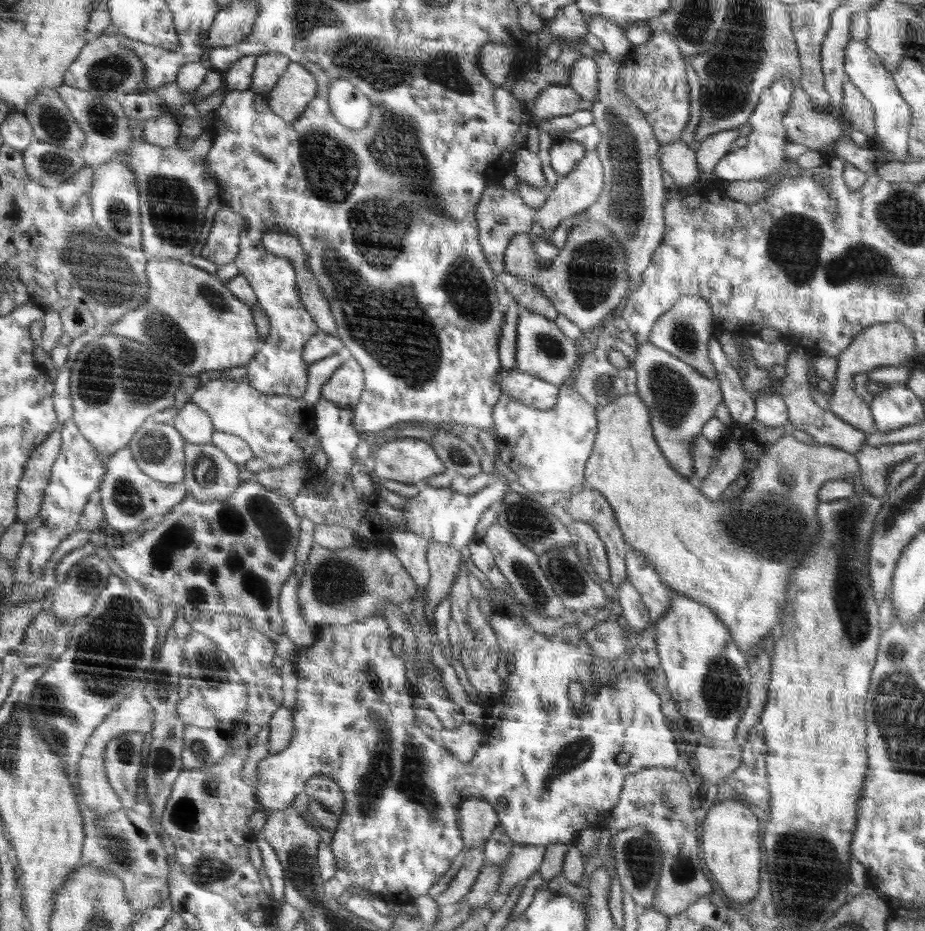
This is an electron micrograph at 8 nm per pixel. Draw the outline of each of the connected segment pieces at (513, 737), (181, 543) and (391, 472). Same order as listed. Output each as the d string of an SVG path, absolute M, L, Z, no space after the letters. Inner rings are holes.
M492 612L487 621L493 628L504 658L512 664L512 671L509 673L507 688L504 689L498 709L488 704L483 707L482 714L493 723L482 741L480 749L476 752L475 758L472 758L472 762L460 762L452 752L433 741L417 723L414 714L414 684L408 680L406 661L395 656L390 649L392 632L387 621L382 617L368 616L362 622L355 622L351 625L324 627L319 640L314 641L314 644L309 647L298 650L298 656L295 658L296 662L298 661L297 696L292 712L294 734L290 744L283 752L274 756L269 755L262 762L258 762L259 800L274 805L291 804L300 792L306 791L307 784L318 775L324 775L334 780L334 783L340 788L345 805L342 815L339 817L340 824L333 834L332 843L329 844L335 856L336 872L323 885L328 900L338 901L344 892L354 886L364 887L372 894L377 894L380 899L387 903L393 902L396 906L415 904L417 897L426 895L428 890L438 882L438 879L448 872L452 861L464 848L461 833L456 826L456 809L467 799L480 798L488 801L498 814L502 828L516 845L546 846L554 843L570 845L582 830L600 828L598 820L604 819L606 814L614 810L615 804L622 798L623 787L629 776L646 768L675 768L679 762L679 748L668 726L668 712L664 712L664 696L660 696L660 692L656 692L656 688L652 688L652 680L648 680L648 676L644 676L644 672L640 672L638 667L628 666L627 670L624 669L617 676L616 681L596 689L593 685L593 659L596 658L593 658L591 648L584 638L584 632L578 643L572 644L565 639L564 629L557 630L554 636L547 637L536 632L536 629L518 617L495 612ZM576 681L581 682L585 690L579 708L575 708L570 699L570 684ZM622 753L630 755L628 764L617 764L616 758ZM500 798L504 798L506 807L498 805Z
M255 480L244 481L244 484L239 484L234 494L226 500L204 502L188 496L180 506L166 514L156 528L140 531L136 535L140 538L130 542L124 538L108 550L127 576L143 584L156 598L178 602L179 612L188 622L220 620L220 614L245 616L255 624L256 629L271 637L280 656L286 659L294 650L298 650L295 644L286 638L283 615L282 612L278 612L278 594L281 594L283 584L291 578L290 574L296 564L300 518L293 507L293 501L276 491L272 492Z
M410 437L388 440L372 454L375 480L397 480L416 485L446 470L432 444Z

